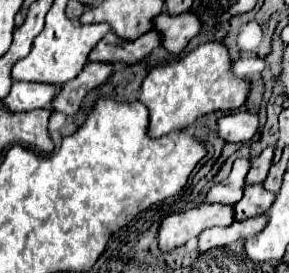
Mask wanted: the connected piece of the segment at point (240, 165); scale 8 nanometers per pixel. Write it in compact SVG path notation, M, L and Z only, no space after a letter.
M237 159L233 163L233 169L231 169L229 177L209 189L209 193L205 197L205 203L235 205L235 201L239 201L239 197L243 197L247 169L249 169L249 161L247 159Z

